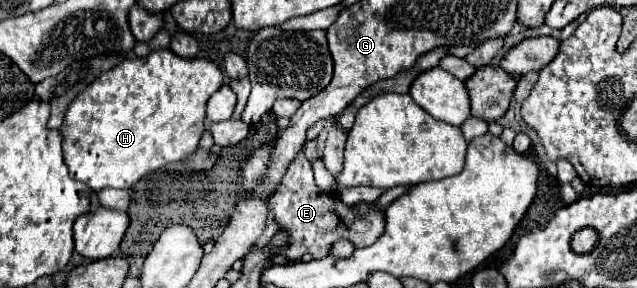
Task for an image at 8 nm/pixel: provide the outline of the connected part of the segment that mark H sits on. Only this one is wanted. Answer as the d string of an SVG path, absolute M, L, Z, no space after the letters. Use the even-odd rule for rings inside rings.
M157 49L147 57L123 59L111 71L99 75L73 103L69 105L65 119L59 127L63 137L63 159L69 167L69 175L83 181L93 191L105 187L129 189L141 177L163 169L171 161L183 161L189 157L205 129L207 99L223 85L221 69L205 59L179 59L169 49Z

